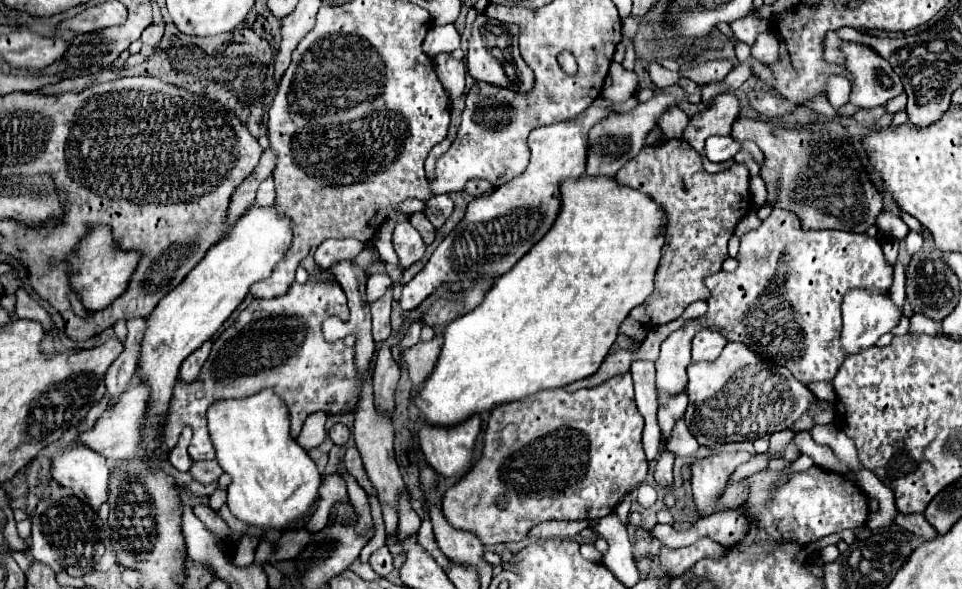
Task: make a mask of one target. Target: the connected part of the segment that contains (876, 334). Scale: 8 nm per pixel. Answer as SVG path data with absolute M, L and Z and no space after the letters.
M853 289L843 297L841 303L843 309L843 331L841 331L841 343L847 355L859 353L861 349L873 347L875 341L891 333L891 329L899 323L901 319L901 309L891 301L889 293L879 293L879 291L867 291L867 289Z

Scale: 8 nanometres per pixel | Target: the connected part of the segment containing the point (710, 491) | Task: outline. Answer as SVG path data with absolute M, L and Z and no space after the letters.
M721 451L705 459L697 459L691 465L695 509L703 517L717 511L719 497L725 491L731 473L749 457L751 455L745 451Z

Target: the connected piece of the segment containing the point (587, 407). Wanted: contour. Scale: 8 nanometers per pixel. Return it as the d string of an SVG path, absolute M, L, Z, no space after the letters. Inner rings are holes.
M631 373L611 377L599 387L579 389L575 393L545 389L531 397L531 401L499 405L499 409L491 409L479 461L445 491L443 515L453 527L475 533L487 547L521 541L531 527L551 519L597 521L609 515L625 493L633 491L647 475L649 465L641 447L641 431L643 417L635 409ZM499 495L509 501L505 509L495 505L495 497Z

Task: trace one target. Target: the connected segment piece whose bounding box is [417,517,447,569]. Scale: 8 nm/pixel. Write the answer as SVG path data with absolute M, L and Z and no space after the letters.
M429 517L423 519L423 523L421 523L421 527L419 527L419 533L417 533L417 541L419 541L419 545L421 545L423 549L427 549L427 551L435 557L435 561L437 561L443 569L447 567L447 557L443 557L443 551L437 547L437 541L435 541L435 537L433 537L433 527L431 527L431 519L429 519Z

